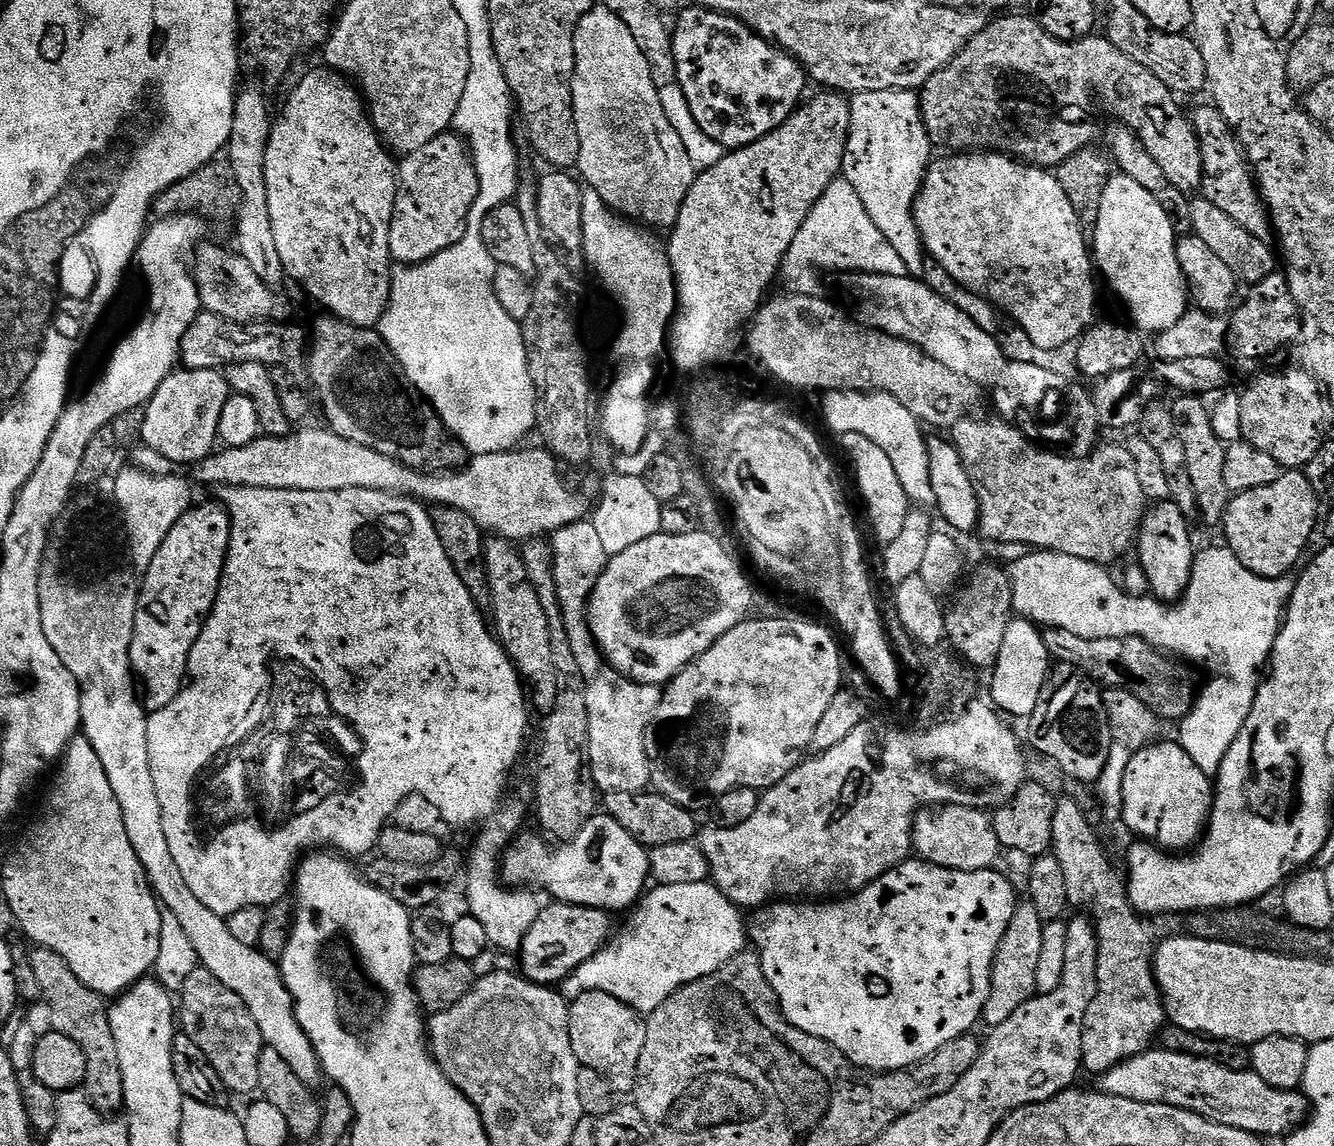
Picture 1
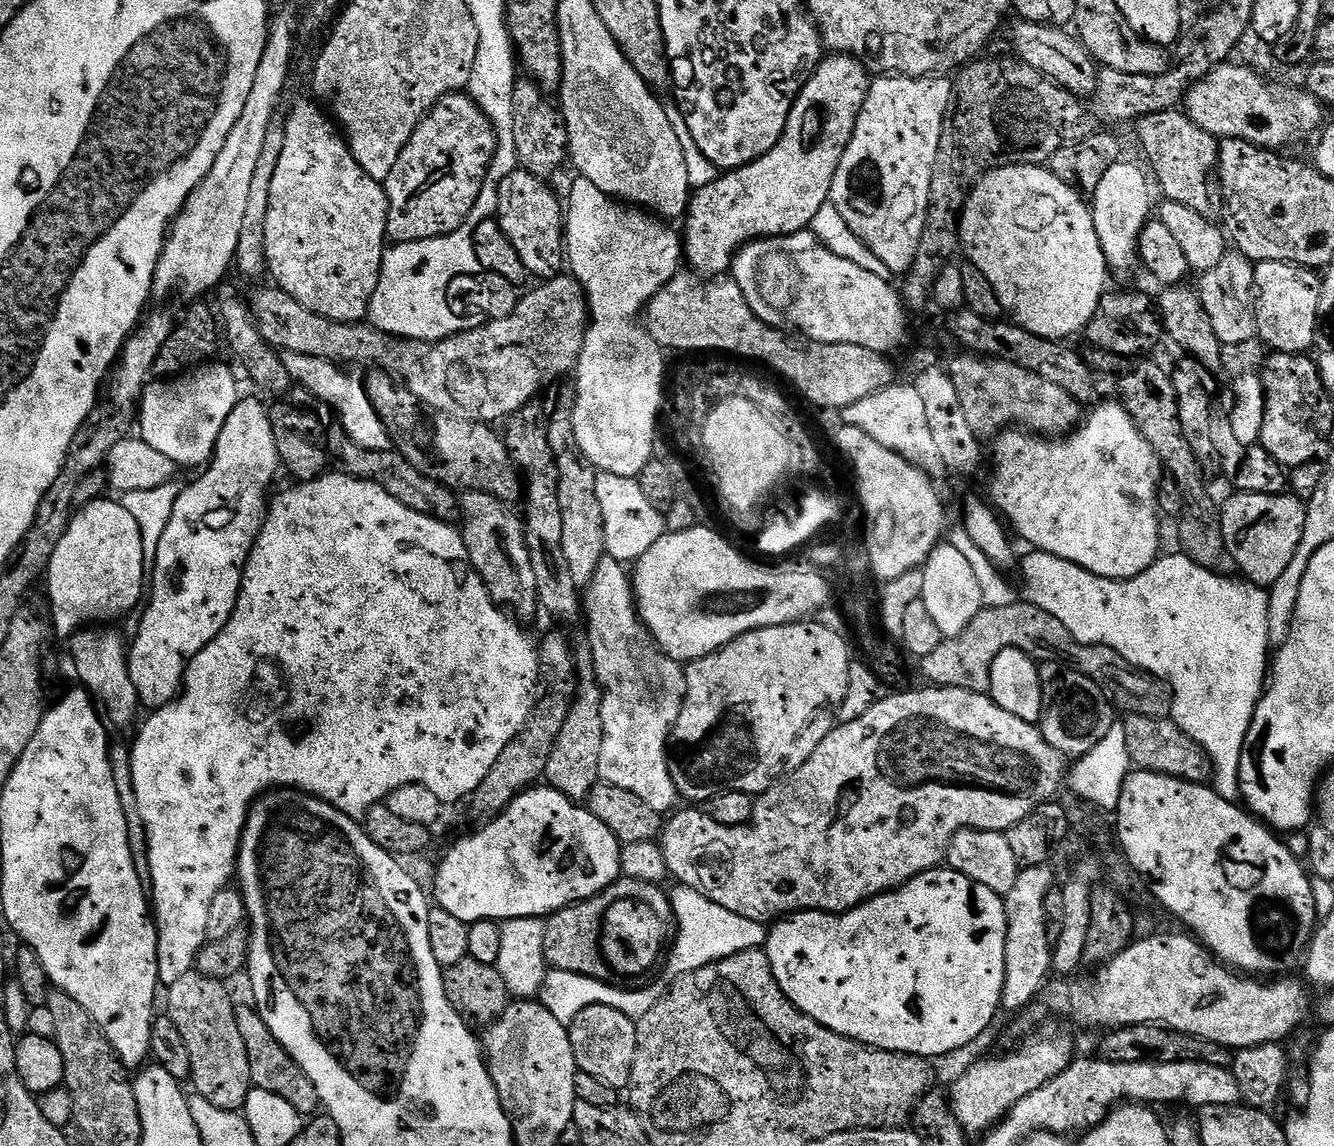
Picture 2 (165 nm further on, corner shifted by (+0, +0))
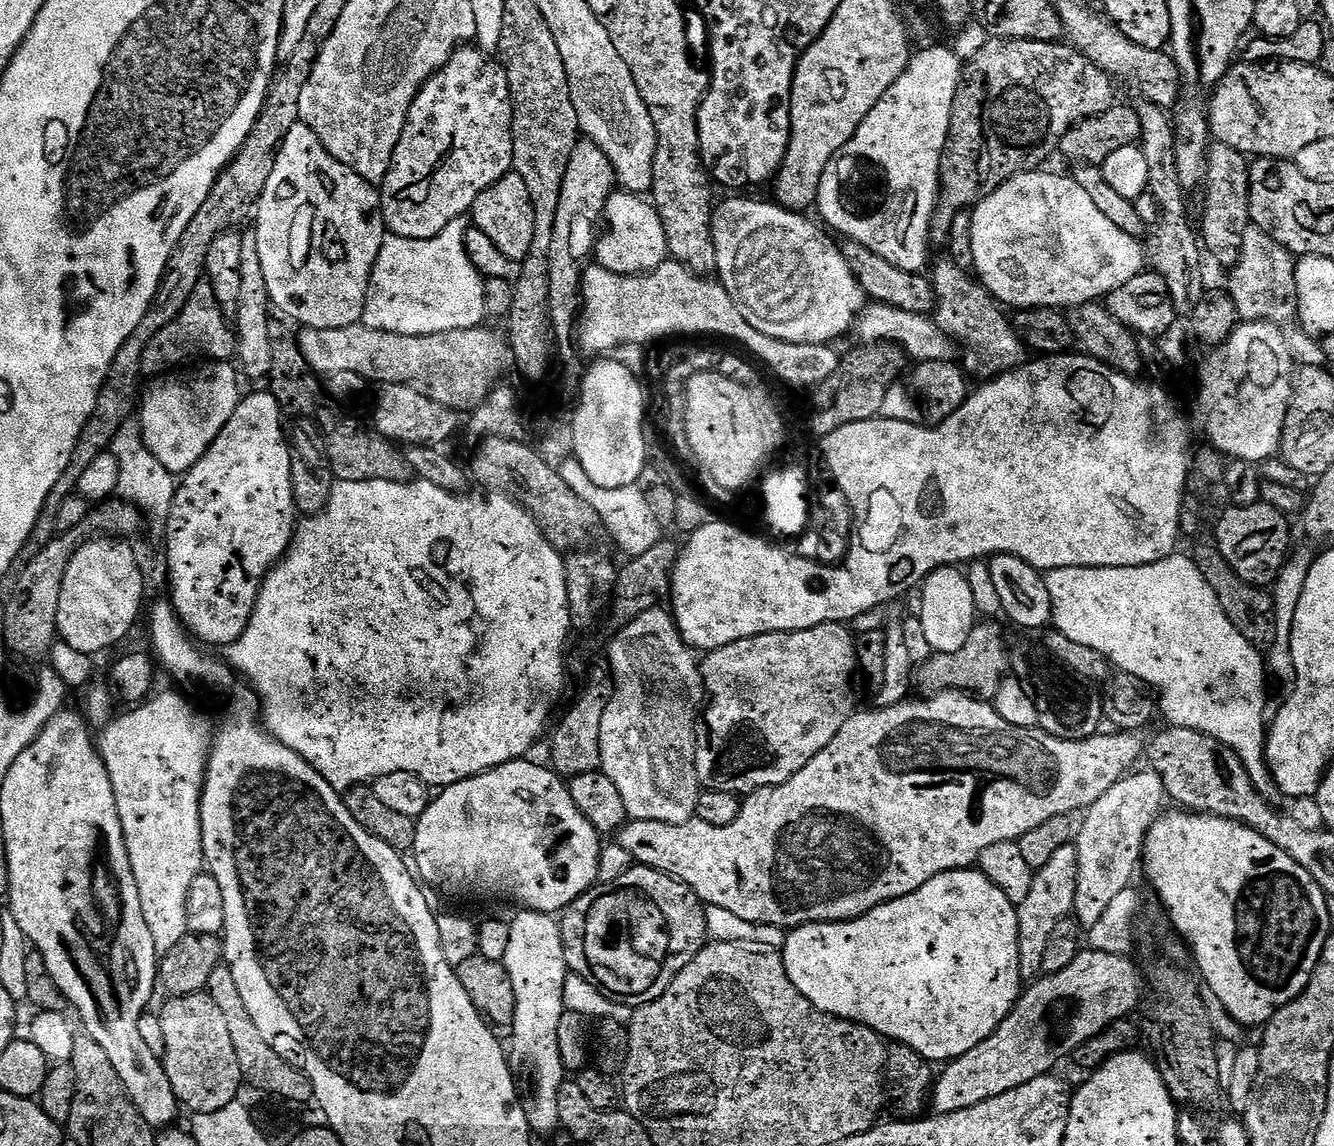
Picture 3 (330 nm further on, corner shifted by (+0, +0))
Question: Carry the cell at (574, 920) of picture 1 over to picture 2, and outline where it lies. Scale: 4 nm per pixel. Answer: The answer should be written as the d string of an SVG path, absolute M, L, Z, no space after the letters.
M618 879L604 891L598 893L597 896L592 896L589 900L580 900L577 904L570 904L566 908L560 908L556 912L551 913L547 917L544 925L545 930L545 959L549 969L557 968L558 970L566 970L574 974L582 974L590 978L598 978L607 984L617 986L644 986L649 983L648 980L656 972L656 967L661 967L662 961L667 957L672 943L676 941L676 919L674 918L674 910L672 902L667 891L659 884L651 884L650 882L638 882L637 880Z

